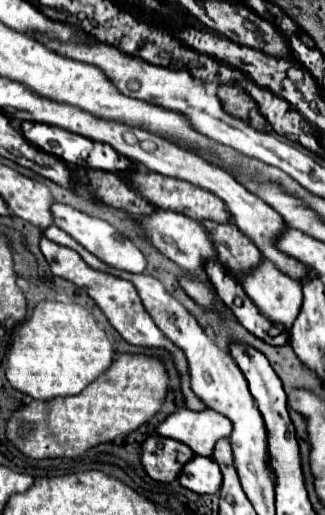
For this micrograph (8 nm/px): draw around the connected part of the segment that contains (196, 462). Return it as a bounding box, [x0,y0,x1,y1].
[179,456,221,494]

